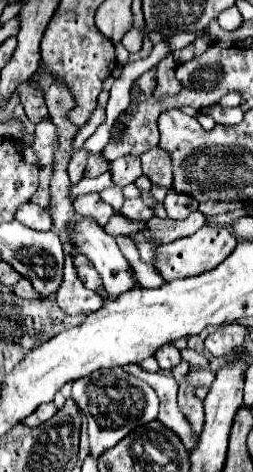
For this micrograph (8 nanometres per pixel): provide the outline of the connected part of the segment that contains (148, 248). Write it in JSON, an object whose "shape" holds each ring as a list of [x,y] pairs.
{"shape":[[[146,241],[146,243],[140,243],[138,245],[138,251],[140,251],[140,257],[142,257],[142,261],[146,261],[146,263],[154,263],[154,249],[156,247],[160,247],[160,245],[156,245],[156,243],[152,243],[152,241]]]}

